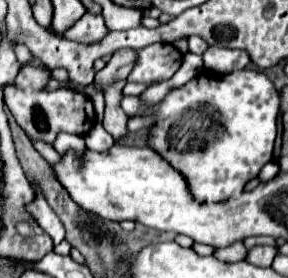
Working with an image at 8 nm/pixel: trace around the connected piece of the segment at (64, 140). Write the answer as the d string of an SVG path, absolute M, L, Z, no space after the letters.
M60 134L60 136L56 138L56 142L54 142L54 148L56 148L58 152L68 152L68 150L78 152L78 154L86 152L84 138L82 138L82 136L78 138L78 136L72 136L72 134Z

